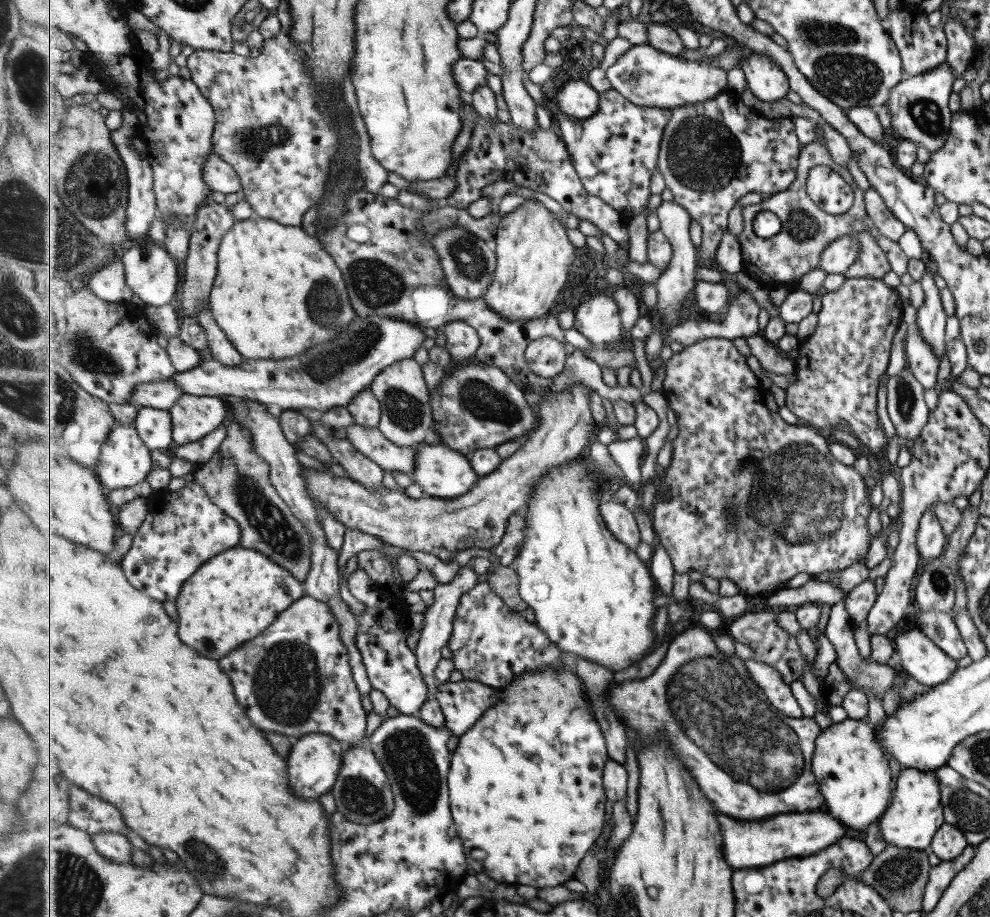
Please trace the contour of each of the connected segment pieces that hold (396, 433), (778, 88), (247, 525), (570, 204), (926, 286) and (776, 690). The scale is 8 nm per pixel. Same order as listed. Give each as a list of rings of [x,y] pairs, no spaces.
[[[413,358],[399,360],[377,376],[369,388],[381,403],[382,420],[377,426],[381,433],[399,447],[417,447],[423,444],[431,433],[435,418],[430,403],[431,390],[426,383],[422,365]]]
[[[753,52],[741,62],[745,71],[749,90],[767,102],[786,99],[791,90],[790,82],[783,67],[768,54]]]
[[[233,406],[227,424],[227,439],[209,463],[199,464],[194,480],[207,489],[211,501],[241,525],[241,547],[267,552],[267,557],[277,560],[279,565],[283,564],[283,568],[293,572],[294,577],[305,586],[313,567],[312,534],[275,489],[274,481],[270,477],[270,462],[255,449],[251,431],[239,421]]]
[[[475,113],[476,123],[469,145],[453,174],[458,185],[453,194],[446,198],[449,206],[467,209],[472,202],[483,196],[482,190],[487,185],[497,181],[514,182],[518,186],[545,193],[557,201],[566,214],[574,214],[580,220],[591,220],[593,225],[609,235],[617,244],[630,248],[630,234],[627,230],[629,221],[600,196],[589,194],[561,136],[540,127],[537,127],[536,131],[526,131],[513,121],[490,121]]]
[[[927,268],[918,280],[924,292],[923,302],[916,308],[917,330],[921,338],[929,344],[933,352],[938,356],[938,362],[941,356],[945,354],[945,336],[943,328],[947,315],[942,309],[939,289],[933,281],[933,276]]]
[[[755,659],[746,660],[747,668],[754,681],[766,692],[771,705],[785,716],[803,717],[803,708],[795,698],[791,685],[787,684],[782,674],[770,664]]]

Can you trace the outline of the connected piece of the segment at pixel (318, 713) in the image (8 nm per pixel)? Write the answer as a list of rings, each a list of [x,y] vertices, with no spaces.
[[[309,594],[301,597],[294,602],[286,611],[283,611],[277,622],[263,632],[263,636],[257,636],[255,640],[243,644],[239,650],[235,650],[233,654],[227,654],[225,658],[221,658],[219,662],[223,664],[223,670],[231,676],[231,680],[235,680],[235,694],[239,696],[239,702],[243,704],[243,708],[247,708],[249,718],[253,720],[253,724],[257,724],[263,730],[271,730],[281,734],[286,734],[294,738],[300,739],[303,735],[311,735],[315,733],[328,734],[334,736],[337,740],[342,741],[347,746],[355,746],[356,744],[368,740],[367,734],[367,714],[361,704],[362,692],[359,690],[358,682],[354,677],[354,668],[351,666],[351,657],[347,645],[342,641],[342,632],[340,622],[337,620],[336,614],[326,602],[312,597]]]

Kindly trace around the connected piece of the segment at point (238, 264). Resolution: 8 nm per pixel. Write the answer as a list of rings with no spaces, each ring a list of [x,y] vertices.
[[[259,216],[238,220],[235,226],[223,237],[218,252],[218,275],[210,292],[210,302],[219,326],[227,333],[229,340],[235,344],[245,360],[281,360],[305,354],[315,344],[331,342],[341,336],[354,323],[357,315],[354,304],[351,302],[346,277],[342,273],[342,269],[339,268],[334,256],[331,256],[325,248],[322,248],[322,241],[316,235],[309,236],[308,232],[301,227],[284,225],[279,221],[260,218]]]

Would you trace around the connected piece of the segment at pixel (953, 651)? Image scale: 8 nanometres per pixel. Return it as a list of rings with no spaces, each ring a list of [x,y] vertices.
[[[918,608],[914,619],[916,628],[947,656],[957,661],[967,655],[957,627],[948,613],[923,611]]]

